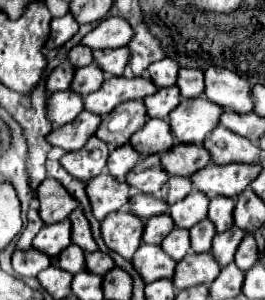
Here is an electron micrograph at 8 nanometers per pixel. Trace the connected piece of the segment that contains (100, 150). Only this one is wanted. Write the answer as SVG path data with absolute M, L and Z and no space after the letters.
M90 137L88 143L78 149L78 151L70 151L60 159L60 165L78 181L90 181L92 177L100 175L106 167L106 159L108 159L108 145L102 143L98 137Z

